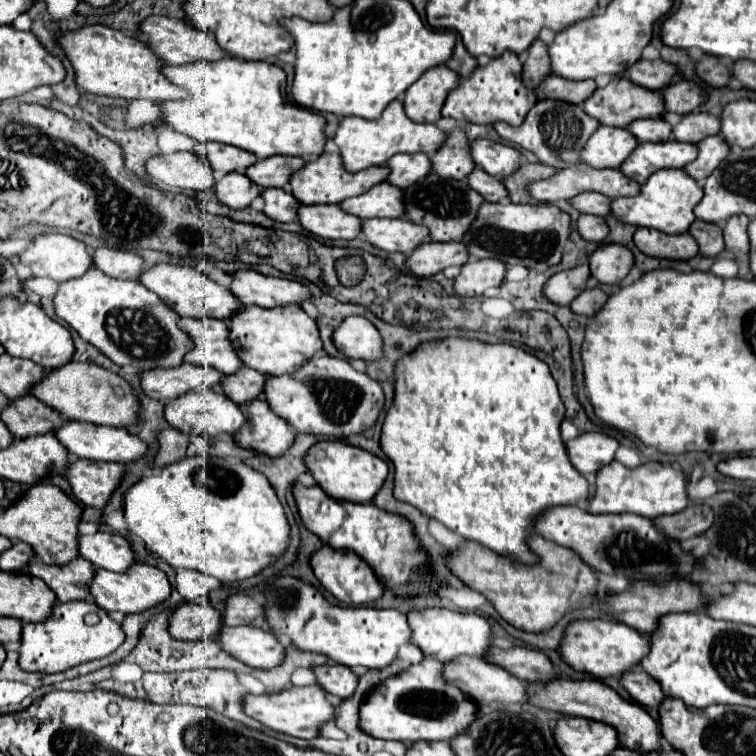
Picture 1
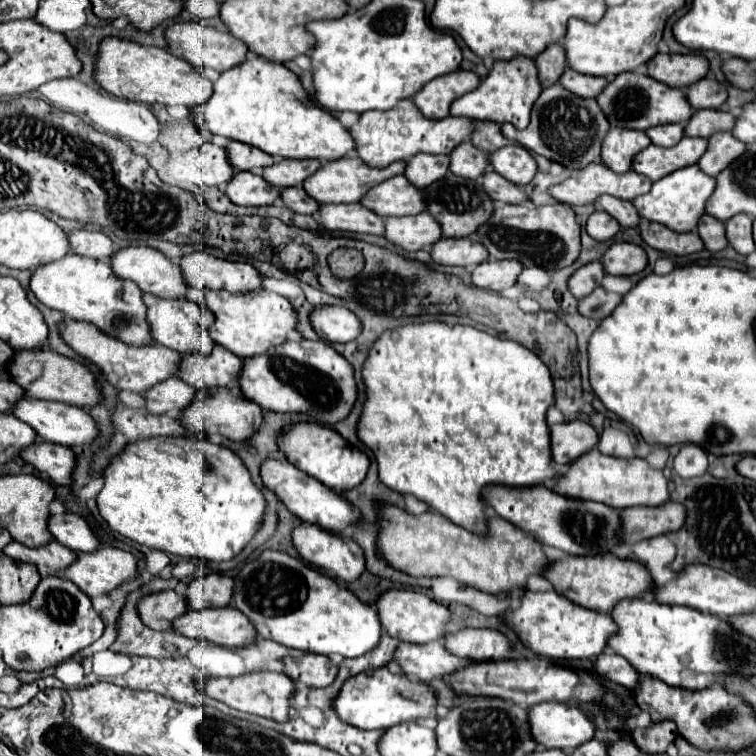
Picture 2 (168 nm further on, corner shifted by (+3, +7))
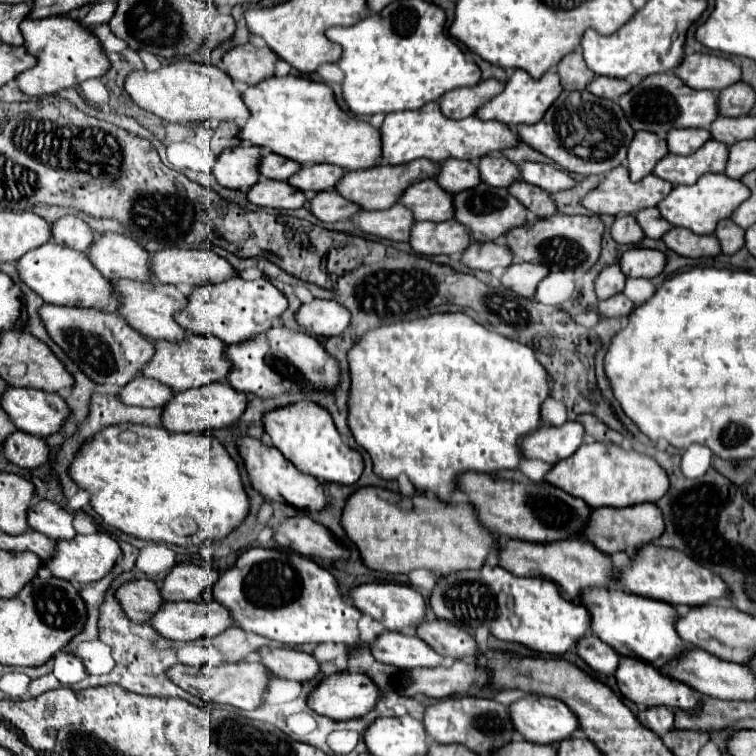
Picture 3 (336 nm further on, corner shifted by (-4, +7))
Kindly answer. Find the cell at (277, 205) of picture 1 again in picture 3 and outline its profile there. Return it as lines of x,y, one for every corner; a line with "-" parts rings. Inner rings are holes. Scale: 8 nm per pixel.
336,191
316,193
316,197
308,201
308,207
312,209
312,213
320,221
332,221
332,223
334,221
342,221
342,219
356,217
362,211
362,207
358,203
352,203
352,201
344,199

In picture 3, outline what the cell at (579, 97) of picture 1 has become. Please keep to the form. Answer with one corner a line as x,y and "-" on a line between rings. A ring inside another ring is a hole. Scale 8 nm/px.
596,77
588,85
590,93
594,93
596,97
604,97
604,99
618,99
620,95
628,93
630,89
632,85
626,79
612,79
612,77

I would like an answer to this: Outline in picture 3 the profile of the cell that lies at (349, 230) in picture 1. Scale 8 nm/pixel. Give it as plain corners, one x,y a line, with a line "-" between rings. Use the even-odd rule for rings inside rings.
400,203
386,211
360,211
354,221
362,231
390,241
408,241
416,223
412,211

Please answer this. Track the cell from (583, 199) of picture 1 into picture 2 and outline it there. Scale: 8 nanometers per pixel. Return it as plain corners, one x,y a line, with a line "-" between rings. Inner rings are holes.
601,195
595,199
595,207
601,207
611,217
615,217
621,223
621,227
635,227
639,223
637,209
631,205
631,201
615,199
611,195

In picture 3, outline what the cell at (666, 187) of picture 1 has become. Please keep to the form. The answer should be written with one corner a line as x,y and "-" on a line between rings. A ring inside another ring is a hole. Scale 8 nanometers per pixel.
702,175
694,185
676,185
672,193
660,201
658,209
666,221
670,221
676,227
686,227
698,235
712,235
716,229
716,223
722,219
728,219
734,209
750,197
750,191
742,181
730,179
726,175

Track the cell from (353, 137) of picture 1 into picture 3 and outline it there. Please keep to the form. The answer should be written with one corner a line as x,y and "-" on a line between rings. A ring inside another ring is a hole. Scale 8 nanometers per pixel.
428,103
418,111
398,111
398,113
386,115
384,125
380,127
380,133
382,133
382,155
384,155
384,163
388,165
410,163
420,157
426,157
436,163
442,163
450,157
478,161
494,151
504,151
520,143
518,135
510,131
510,127
504,123
480,121
478,117
454,121
442,115
438,103

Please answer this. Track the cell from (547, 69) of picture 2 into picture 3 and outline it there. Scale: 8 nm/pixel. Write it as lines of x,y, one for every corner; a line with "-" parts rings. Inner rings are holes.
574,51
570,53
564,61
560,61
560,65
556,67
562,87
566,91
574,91
574,89
586,89
586,85
596,77
592,71
588,71
582,51

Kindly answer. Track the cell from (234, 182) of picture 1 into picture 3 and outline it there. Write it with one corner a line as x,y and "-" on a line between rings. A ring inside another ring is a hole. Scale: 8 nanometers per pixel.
260,179
254,187
248,189
248,201
258,207
272,207
272,209
300,209
308,203
304,193
290,183

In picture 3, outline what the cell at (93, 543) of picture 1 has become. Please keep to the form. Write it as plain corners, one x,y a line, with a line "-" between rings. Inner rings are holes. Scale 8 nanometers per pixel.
34,501
28,509
30,529
44,533
50,539
72,539
76,531
72,527
72,513
52,501

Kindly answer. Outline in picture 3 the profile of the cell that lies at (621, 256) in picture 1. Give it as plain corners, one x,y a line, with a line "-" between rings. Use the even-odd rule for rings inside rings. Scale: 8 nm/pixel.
634,247
626,251
620,259
620,267
626,277
658,277
664,271
666,265
666,255
662,251
654,249
642,249

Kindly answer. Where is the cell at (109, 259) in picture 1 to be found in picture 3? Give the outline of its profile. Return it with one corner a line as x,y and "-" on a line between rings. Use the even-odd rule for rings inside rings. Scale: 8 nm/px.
64,215
52,223
52,241
80,249
88,253
88,245
92,243
92,231
90,227
76,215

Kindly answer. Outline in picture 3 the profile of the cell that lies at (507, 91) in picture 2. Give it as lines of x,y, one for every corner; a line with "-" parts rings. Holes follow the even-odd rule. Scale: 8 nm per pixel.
514,71
514,75
508,79
504,91
496,95
492,101
488,101
476,115
482,121
500,121
506,125
520,125
520,123
538,123
544,113
550,109
550,105
560,97
562,85
556,71
548,71
540,81
532,79
526,71

